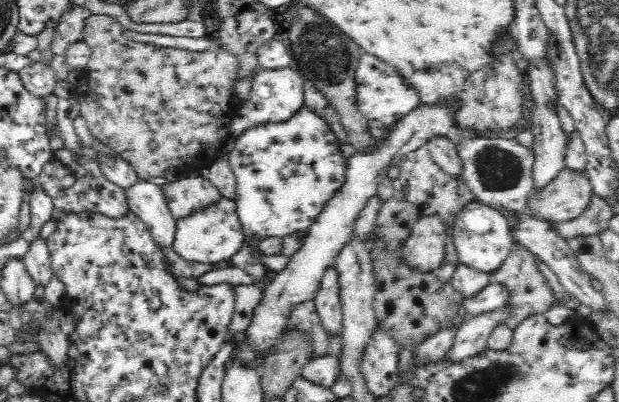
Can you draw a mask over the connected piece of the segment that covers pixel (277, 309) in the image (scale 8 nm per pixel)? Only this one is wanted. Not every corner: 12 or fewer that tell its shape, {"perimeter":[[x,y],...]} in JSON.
{"perimeter":[[460,96],[421,103],[376,150],[348,159],[342,191],[263,287],[225,363],[281,349],[391,166],[457,127]]}

